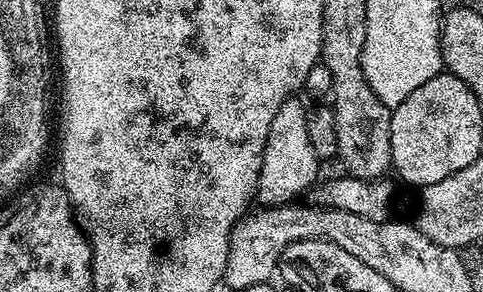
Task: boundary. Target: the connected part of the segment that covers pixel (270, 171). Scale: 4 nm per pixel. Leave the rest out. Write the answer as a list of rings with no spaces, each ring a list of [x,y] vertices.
[[[290,99],[279,107],[275,119],[271,119],[271,131],[267,131],[256,196],[265,207],[296,202],[300,193],[308,194],[319,181],[315,147],[311,147],[311,138],[307,136],[307,105],[297,100],[301,99]]]

